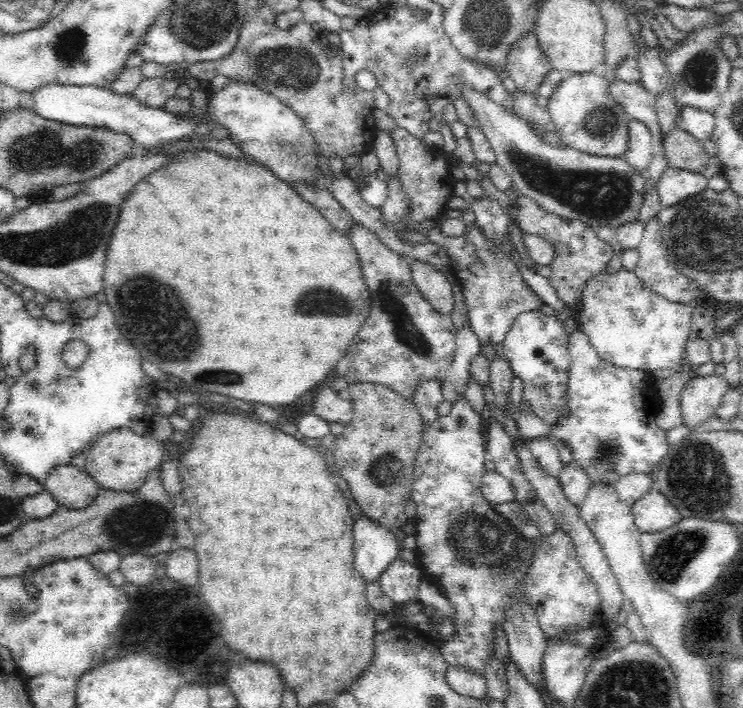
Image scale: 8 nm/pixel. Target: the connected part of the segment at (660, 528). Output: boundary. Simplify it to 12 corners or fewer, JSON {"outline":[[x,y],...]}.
{"outline":[[654,488],[632,506],[642,534],[664,532],[682,520]]}

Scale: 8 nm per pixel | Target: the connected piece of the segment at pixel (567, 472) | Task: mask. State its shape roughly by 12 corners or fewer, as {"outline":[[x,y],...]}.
{"outline":[[576,464],[558,472],[564,498],[580,510],[592,484]]}

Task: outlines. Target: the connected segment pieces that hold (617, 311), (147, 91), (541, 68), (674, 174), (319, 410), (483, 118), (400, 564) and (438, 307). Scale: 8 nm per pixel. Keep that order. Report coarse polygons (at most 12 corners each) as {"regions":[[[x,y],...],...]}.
{"regions":[[[594,276],[578,330],[602,360],[682,370],[694,306]],[[142,80],[132,94],[148,108],[176,98],[180,80]],[[536,30],[508,50],[518,90],[538,92],[552,64]],[[668,168],[658,184],[662,208],[708,188],[702,172]],[[322,386],[314,414],[348,426],[354,418],[350,400]],[[466,90],[512,194],[598,230],[638,218],[624,158],[546,144]],[[398,558],[380,578],[394,604],[418,602],[424,576]],[[416,262],[412,280],[432,310],[450,316],[458,308],[446,274]]]}

